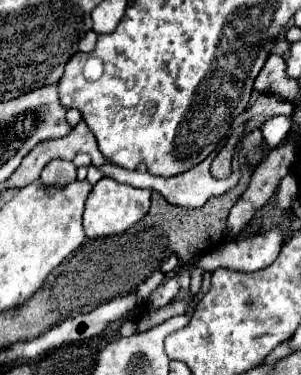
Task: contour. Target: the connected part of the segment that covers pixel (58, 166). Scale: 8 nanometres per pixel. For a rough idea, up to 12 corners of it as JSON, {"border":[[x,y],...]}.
{"border":[[50,161],[40,181],[46,187],[66,187],[76,179],[72,161]]}

